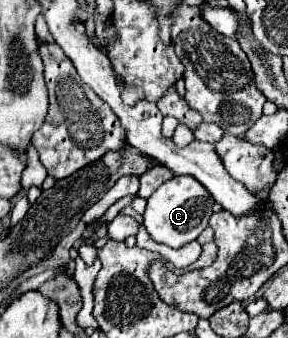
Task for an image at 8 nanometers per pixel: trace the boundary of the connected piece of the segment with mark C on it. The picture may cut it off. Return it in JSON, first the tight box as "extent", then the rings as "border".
{"extent":[144,176,214,248],"border":[[[174,176],[172,180],[164,182],[150,198],[144,212],[144,226],[152,240],[166,244],[170,248],[180,248],[200,236],[200,232],[208,226],[208,218],[212,214],[214,200],[206,194],[206,188],[188,176]]]}

